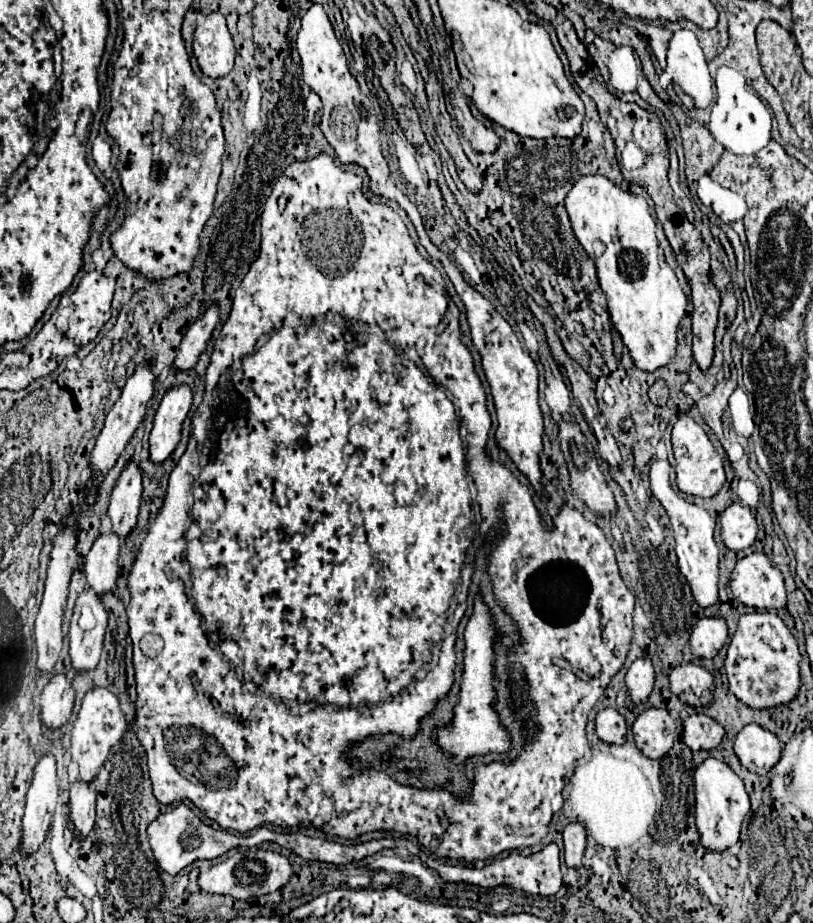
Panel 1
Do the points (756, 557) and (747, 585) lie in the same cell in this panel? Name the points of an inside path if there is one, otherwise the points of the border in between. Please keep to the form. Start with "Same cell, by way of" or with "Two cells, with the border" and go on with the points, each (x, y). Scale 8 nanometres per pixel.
Same cell, by way of (747, 568)

